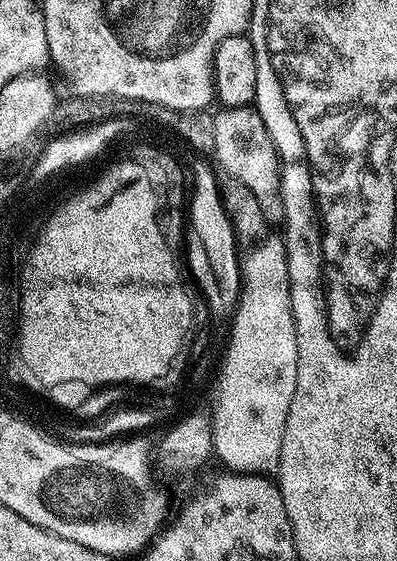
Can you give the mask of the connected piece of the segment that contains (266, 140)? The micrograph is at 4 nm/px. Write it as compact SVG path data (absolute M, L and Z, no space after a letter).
M256 107L221 108L213 117L215 122L215 146L212 155L217 156L220 171L231 174L243 182L243 186L251 189L251 194L259 198L259 206L263 206L266 217L282 211L279 195L279 177L281 162L277 159L277 147L267 134L267 126L263 126L263 118Z

